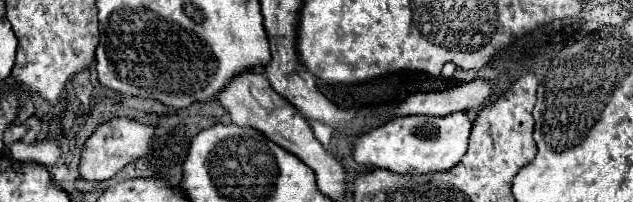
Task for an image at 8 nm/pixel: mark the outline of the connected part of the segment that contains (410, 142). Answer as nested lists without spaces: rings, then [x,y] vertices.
[[[455,112],[443,118],[433,116],[399,116],[357,138],[353,158],[357,164],[385,168],[395,174],[427,174],[443,172],[459,164],[467,152],[471,122],[465,112]]]

